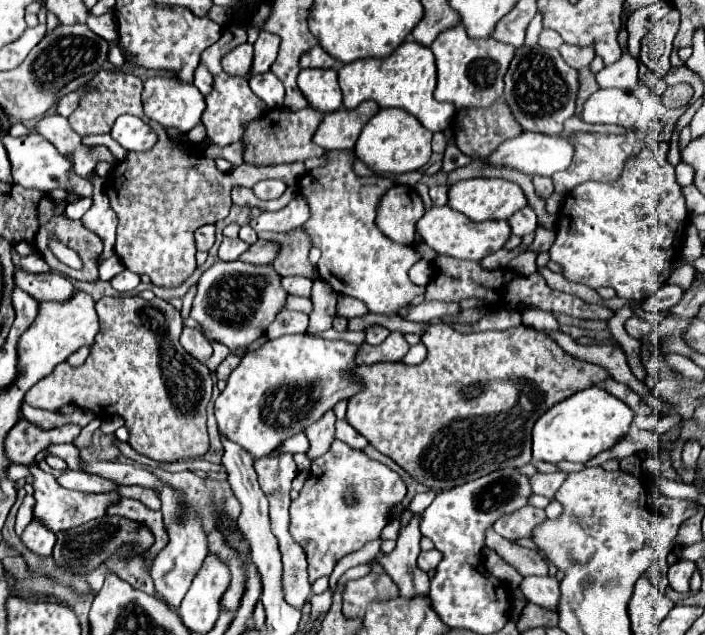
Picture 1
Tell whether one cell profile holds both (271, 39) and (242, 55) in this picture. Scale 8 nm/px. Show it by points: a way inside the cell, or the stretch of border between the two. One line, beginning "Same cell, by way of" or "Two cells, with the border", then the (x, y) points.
Two cells, with the border (248, 77), (248, 73), (250, 72), (254, 56), (253, 45)

